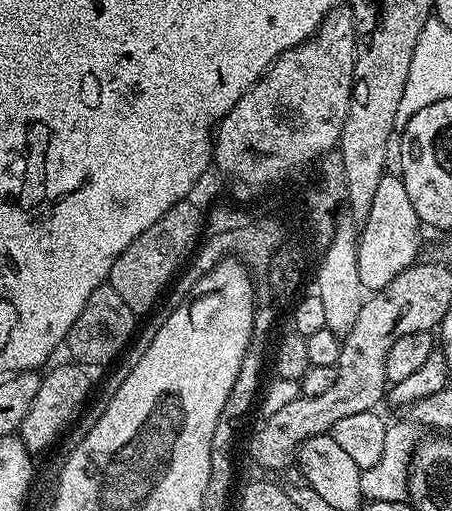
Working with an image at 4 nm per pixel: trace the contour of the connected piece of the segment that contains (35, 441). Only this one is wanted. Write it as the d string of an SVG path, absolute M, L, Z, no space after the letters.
M76 363L67 364L41 376L38 396L34 398L30 411L26 411L26 419L22 419L20 424L18 435L33 455L39 455L43 449L50 448L60 436L64 437L89 404L88 392L92 389L92 381L88 378L89 370Z

